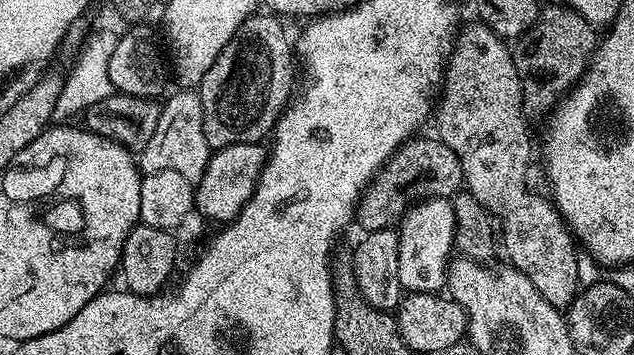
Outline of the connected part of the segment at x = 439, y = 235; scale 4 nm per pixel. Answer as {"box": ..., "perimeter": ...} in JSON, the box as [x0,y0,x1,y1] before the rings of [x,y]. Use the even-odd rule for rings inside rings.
{"box":[398,199,455,293],"perimeter":[[[422,199],[412,204],[404,212],[398,224],[400,240],[398,241],[398,281],[405,292],[440,293],[445,290],[448,281],[448,264],[454,255],[455,213],[448,199]]]}

